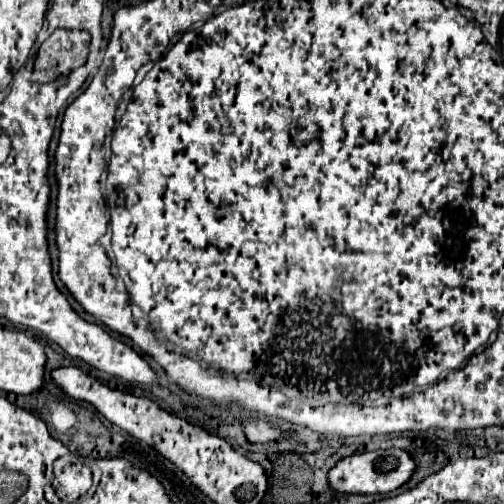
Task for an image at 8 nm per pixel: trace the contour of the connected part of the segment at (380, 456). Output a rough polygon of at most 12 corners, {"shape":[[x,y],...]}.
{"shape":[[400,448],[340,460],[328,474],[338,492],[388,494],[416,460]]}

